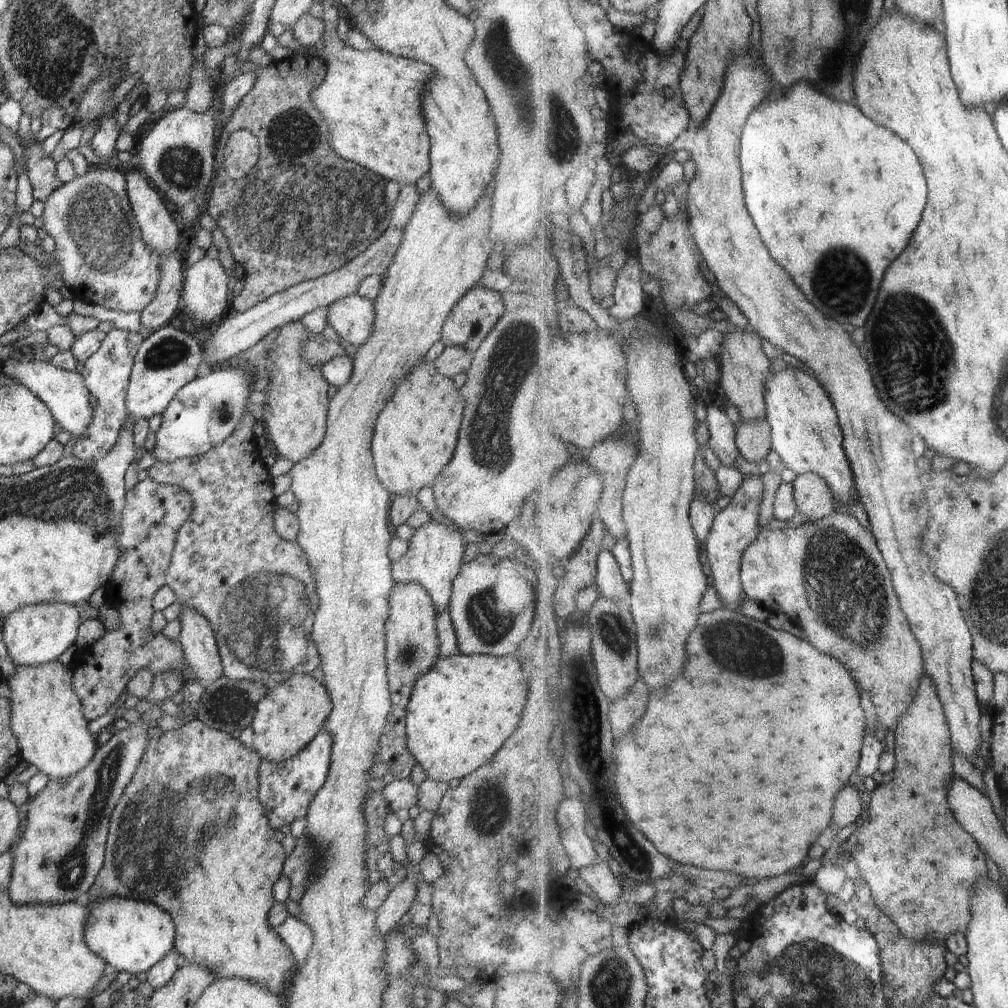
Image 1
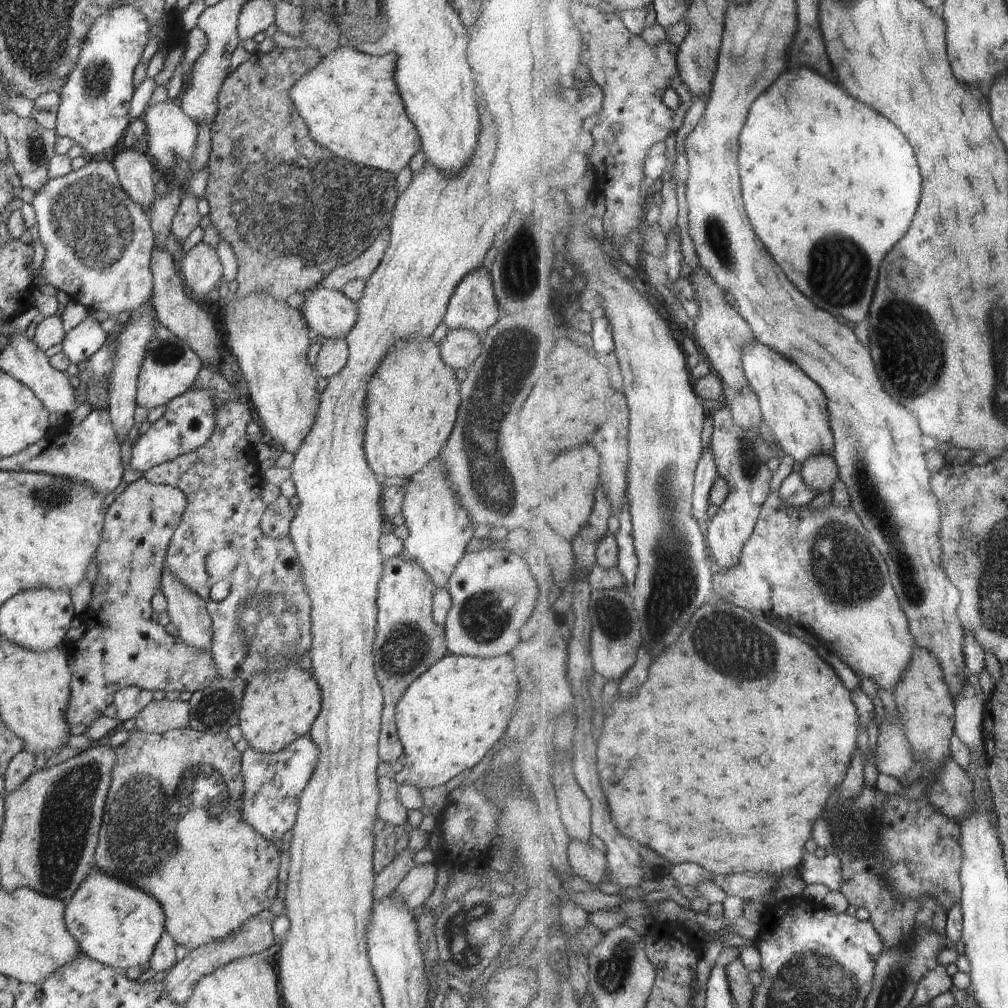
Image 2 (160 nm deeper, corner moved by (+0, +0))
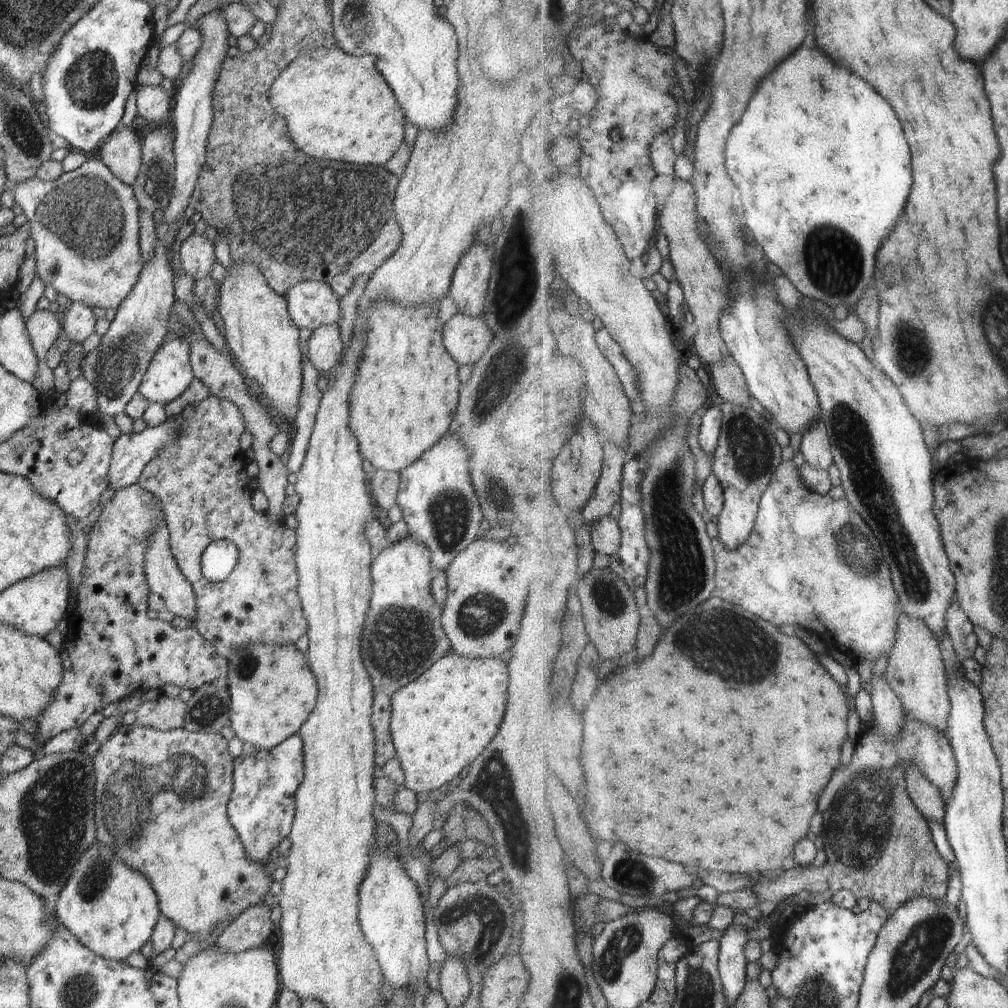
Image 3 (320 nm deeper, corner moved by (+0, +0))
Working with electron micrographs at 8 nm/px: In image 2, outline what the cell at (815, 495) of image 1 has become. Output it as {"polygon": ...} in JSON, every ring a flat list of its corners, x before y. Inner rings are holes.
{"polygon":[[818,453,810,457,803,464,802,474,804,475,805,481,812,488,818,489,819,491,832,490,834,483,841,479,838,461,834,455,829,455,828,453]]}

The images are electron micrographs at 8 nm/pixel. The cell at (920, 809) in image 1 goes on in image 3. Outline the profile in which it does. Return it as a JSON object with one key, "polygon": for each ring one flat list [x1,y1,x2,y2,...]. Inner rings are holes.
{"polygon":[[901,611,897,641,890,654,886,672,889,683,903,700,908,715,947,733,953,705,949,692,950,678,942,644,926,621]]}

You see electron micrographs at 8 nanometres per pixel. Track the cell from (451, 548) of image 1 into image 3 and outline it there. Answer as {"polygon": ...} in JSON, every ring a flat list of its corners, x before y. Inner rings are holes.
{"polygon":[[448,432,442,440,437,440,432,448,423,452,420,458,399,472,396,503,402,510,404,522,409,530,408,536,429,548,432,570,445,571,461,550,476,540,476,537,482,535,480,522,482,522,483,514,470,478,470,468,468,468,470,458,468,448,460,440,456,440,454,432]]}

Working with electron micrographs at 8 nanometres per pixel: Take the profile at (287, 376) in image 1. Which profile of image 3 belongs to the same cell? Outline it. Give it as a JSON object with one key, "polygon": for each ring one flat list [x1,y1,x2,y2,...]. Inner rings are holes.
{"polygon":[[234,261,219,284,217,309,224,321,224,336,233,360,245,377,256,380,270,398,268,409,284,425,292,422,298,412,301,393,301,356,299,328,290,318,284,296,272,290,262,273,250,261]]}

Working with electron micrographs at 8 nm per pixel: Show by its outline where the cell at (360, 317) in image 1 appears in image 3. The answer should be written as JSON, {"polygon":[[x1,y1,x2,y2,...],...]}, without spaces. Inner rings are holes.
{"polygon":[[304,281,295,284,285,292,284,298,287,302,290,318,299,329,314,330,320,325,337,325,340,320,340,299,330,288,329,282]]}

